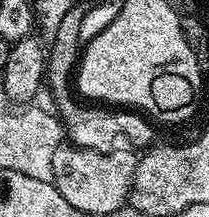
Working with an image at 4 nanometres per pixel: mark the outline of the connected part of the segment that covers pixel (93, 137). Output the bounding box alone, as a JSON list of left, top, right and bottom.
[45,57,156,149]

